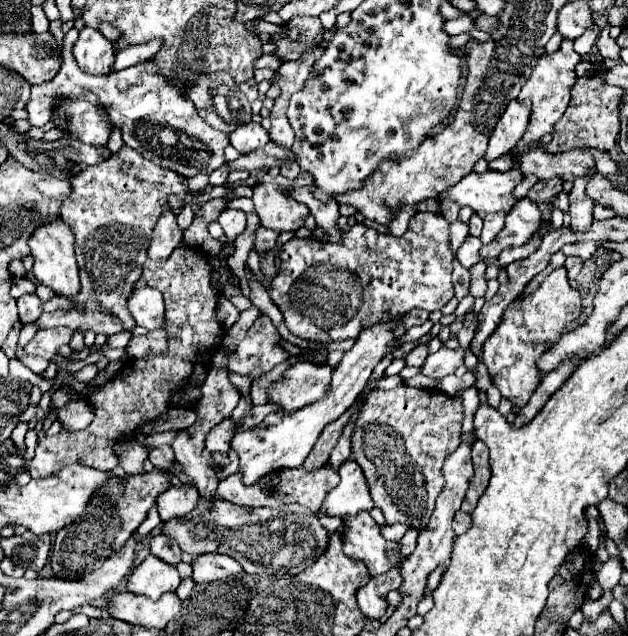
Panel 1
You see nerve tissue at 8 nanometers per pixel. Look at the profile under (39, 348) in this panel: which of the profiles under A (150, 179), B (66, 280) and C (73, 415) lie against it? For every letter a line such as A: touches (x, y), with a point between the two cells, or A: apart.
A: touches (57, 326)
B: apart
C: apart

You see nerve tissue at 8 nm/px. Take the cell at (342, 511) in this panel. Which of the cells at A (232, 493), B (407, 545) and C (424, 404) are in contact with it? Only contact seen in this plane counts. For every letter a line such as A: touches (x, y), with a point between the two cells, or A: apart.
A: touches (330, 490)
B: apart
C: touches (365, 479)

